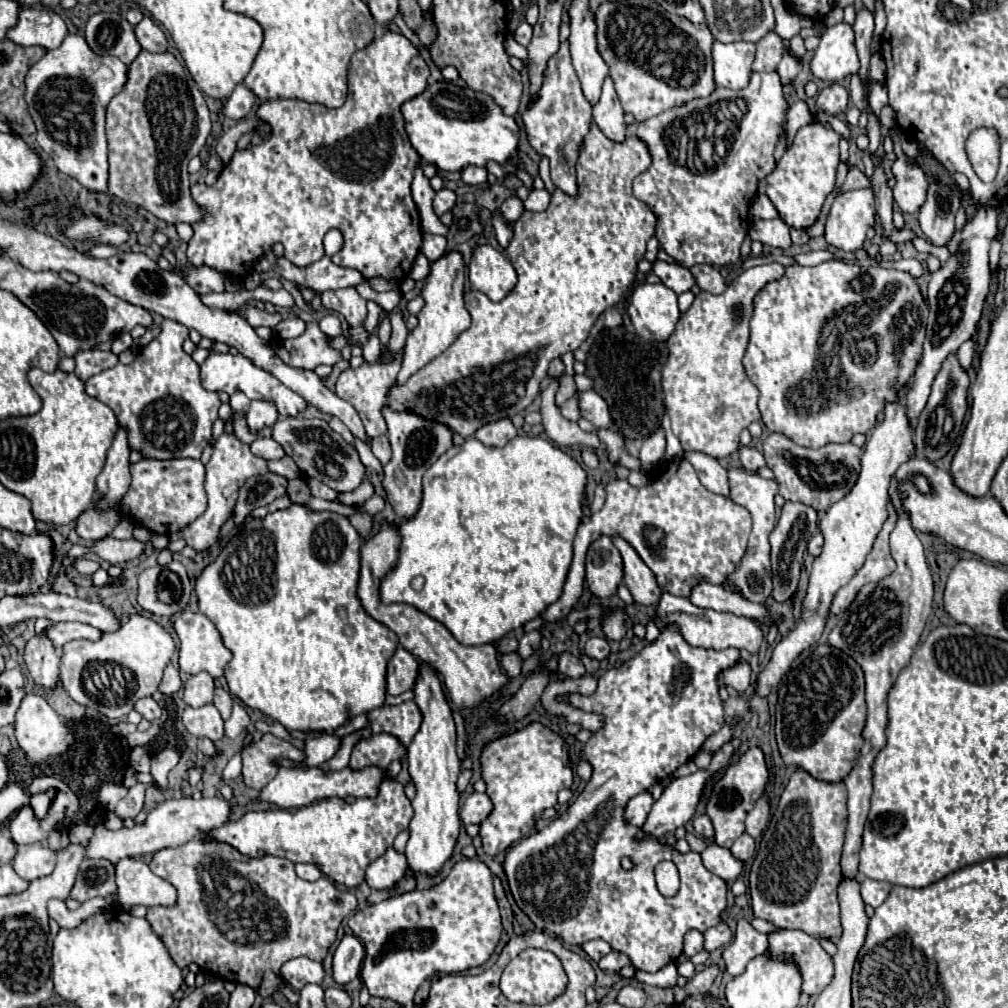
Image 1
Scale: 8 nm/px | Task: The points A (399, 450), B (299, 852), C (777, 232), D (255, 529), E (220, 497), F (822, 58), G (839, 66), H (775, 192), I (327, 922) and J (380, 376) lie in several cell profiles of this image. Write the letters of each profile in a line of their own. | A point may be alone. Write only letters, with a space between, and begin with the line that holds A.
A
B
C
D
E
F G
H
I
J

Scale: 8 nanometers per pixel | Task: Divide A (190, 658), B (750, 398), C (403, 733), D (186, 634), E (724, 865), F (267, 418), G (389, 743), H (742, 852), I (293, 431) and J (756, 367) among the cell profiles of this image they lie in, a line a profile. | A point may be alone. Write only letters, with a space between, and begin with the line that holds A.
A D
B
C
E
F
G
H
I
J

